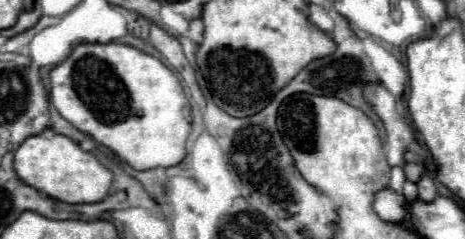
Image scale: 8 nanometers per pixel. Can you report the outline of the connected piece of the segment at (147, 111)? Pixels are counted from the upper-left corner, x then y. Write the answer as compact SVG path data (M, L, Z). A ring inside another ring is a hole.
M119 42L79 44L57 64L51 74L51 104L77 130L91 136L97 144L111 148L135 170L175 166L185 158L185 140L191 130L191 108L179 78L161 60Z

